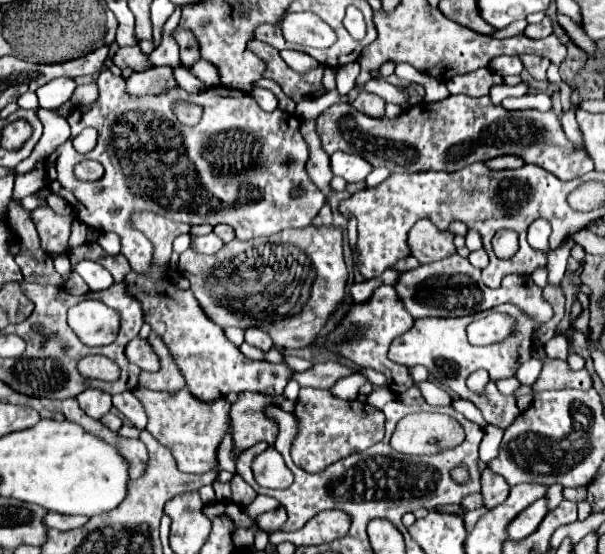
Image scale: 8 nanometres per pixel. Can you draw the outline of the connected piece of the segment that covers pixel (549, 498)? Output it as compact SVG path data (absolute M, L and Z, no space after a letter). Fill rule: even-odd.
M550 486L548 492L546 492L546 502L548 502L548 510L554 510L556 506L560 504L560 500L563 500L563 486Z

